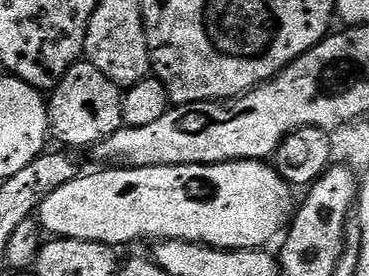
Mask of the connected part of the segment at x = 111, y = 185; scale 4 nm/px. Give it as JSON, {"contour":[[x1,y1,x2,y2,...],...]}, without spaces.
{"contour":[[242,158,236,162,214,162,213,164,181,164,180,166,128,166,122,168,99,168,96,174,80,173,79,177,61,184,37,207,37,221,48,235,55,238,72,238,73,240,85,240,86,242,100,242,112,248,120,248,126,242,135,242,138,238,151,238,150,240,162,240,165,238,180,238,186,242,197,242,205,246,212,246,215,250,258,250,266,247,266,242,271,242,275,237,288,229,289,223,297,209,297,198,294,198,293,187,276,170,270,161,258,158]]}

